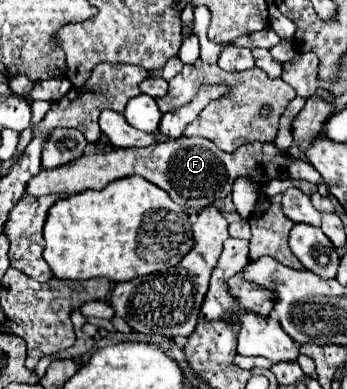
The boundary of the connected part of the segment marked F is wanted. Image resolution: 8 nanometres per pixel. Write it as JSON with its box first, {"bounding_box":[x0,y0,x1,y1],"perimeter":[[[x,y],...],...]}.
{"bounding_box":[26,137,282,209],"perimeter":[[[178,137],[154,143],[150,147],[132,147],[132,149],[112,149],[96,155],[82,155],[72,163],[62,167],[40,171],[26,187],[28,195],[48,195],[48,193],[82,193],[84,189],[104,189],[116,179],[130,175],[140,175],[156,187],[164,189],[172,201],[190,209],[204,209],[206,205],[224,199],[232,193],[232,185],[238,177],[244,177],[244,171],[254,171],[258,167],[270,165],[282,151],[274,143],[244,143],[236,151],[226,153],[218,149],[212,141],[204,137]]]}

